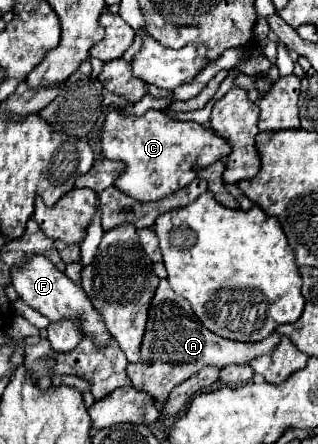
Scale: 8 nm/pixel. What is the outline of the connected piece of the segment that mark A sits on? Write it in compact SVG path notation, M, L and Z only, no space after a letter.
M160 279L160 285L154 293L154 299L152 299L150 311L148 311L146 333L144 333L144 341L142 341L142 349L140 349L142 361L130 363L126 373L132 379L134 387L148 391L150 395L154 395L156 401L164 403L168 399L170 391L178 383L186 381L190 375L198 373L202 367L206 367L206 365L216 365L216 367L246 365L246 363L250 363L250 359L254 359L258 355L272 353L278 343L280 343L278 333L272 333L270 337L266 337L264 341L258 341L258 343L238 343L238 341L230 341L220 335L214 335L200 323L200 319L194 315L194 311L190 307L190 303L184 297L176 295L170 289L166 279Z

